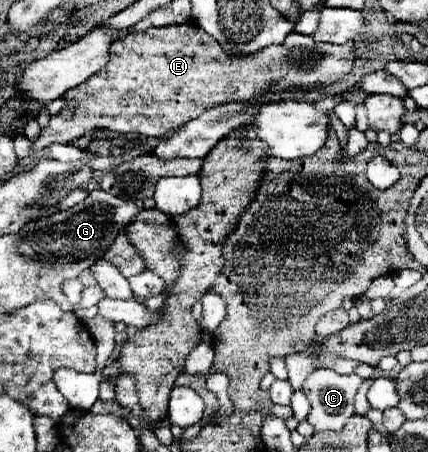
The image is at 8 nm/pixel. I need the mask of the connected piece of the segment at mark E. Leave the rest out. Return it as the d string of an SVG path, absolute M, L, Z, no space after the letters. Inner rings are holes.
M196 23L152 27L146 31L136 31L122 41L112 43L108 65L74 87L64 95L64 109L54 115L46 129L42 129L34 151L44 149L50 143L70 143L72 139L82 137L92 129L110 129L122 135L136 133L138 137L164 137L168 131L182 127L190 119L200 117L204 111L232 103L232 101L250 101L250 99L302 99L310 91L318 91L326 85L338 83L354 65L354 45L332 45L318 43L310 35L288 33L282 45L270 45L256 55L226 55L224 49L212 35L202 31Z

